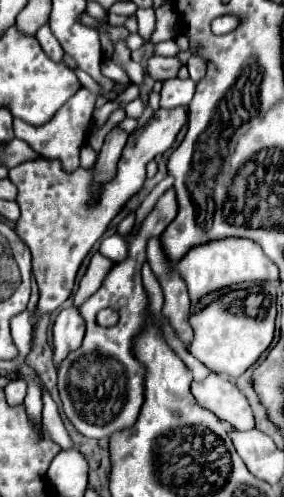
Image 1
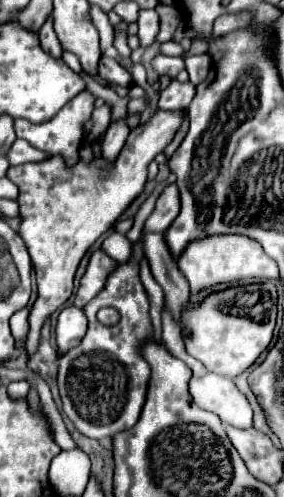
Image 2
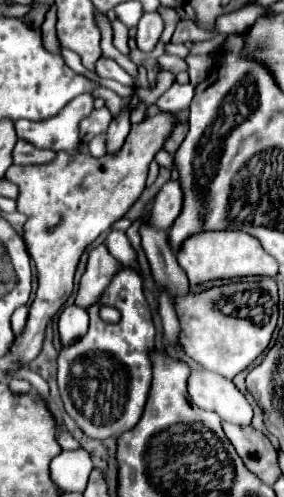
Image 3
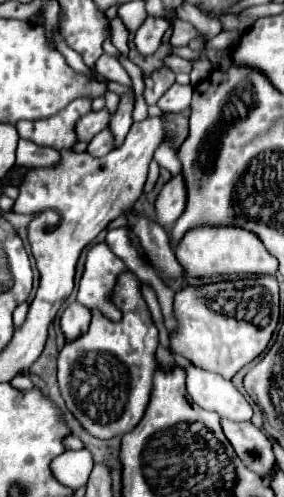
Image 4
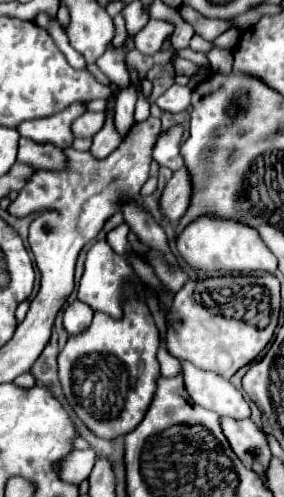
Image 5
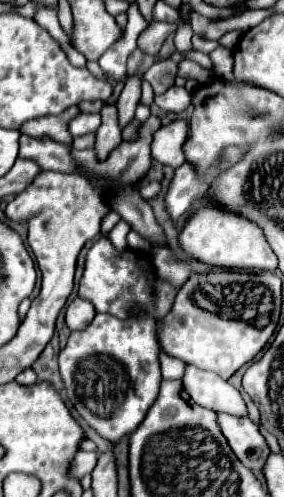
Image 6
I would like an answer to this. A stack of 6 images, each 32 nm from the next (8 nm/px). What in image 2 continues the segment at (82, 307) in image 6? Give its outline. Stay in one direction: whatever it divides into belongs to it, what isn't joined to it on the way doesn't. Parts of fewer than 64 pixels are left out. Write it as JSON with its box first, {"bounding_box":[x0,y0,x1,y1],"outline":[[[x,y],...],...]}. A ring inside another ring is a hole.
{"bounding_box":[56,306,88,354],"outline":[[[66,306],[56,324],[56,340],[58,340],[58,354],[68,352],[68,348],[74,348],[84,338],[84,332],[88,328],[88,320],[82,308]]]}

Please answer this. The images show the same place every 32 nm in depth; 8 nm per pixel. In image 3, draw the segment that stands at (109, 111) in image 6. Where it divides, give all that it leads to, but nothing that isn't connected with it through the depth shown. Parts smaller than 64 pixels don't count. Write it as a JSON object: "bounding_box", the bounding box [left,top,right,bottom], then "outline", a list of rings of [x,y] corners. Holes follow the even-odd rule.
{"bounding_box":[88,132,106,158],"outline":[[[102,132],[100,136],[96,136],[96,138],[88,144],[88,150],[90,150],[90,154],[96,156],[96,158],[104,156],[104,154],[106,154],[106,132]]]}

